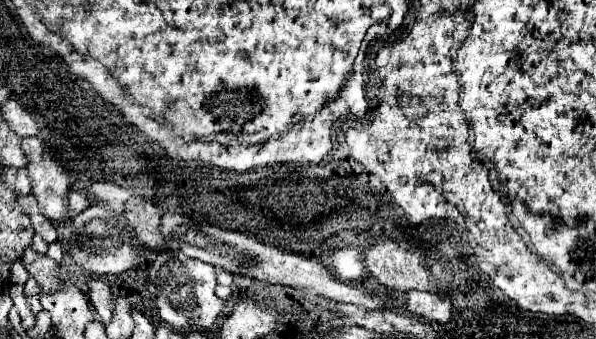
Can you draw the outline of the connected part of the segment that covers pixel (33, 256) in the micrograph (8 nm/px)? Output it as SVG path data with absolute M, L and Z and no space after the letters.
M28 246L22 260L26 264L26 270L40 282L42 292L54 292L56 286L62 284L62 278L56 276L62 272L62 264L54 262L52 258L42 256L32 246Z

